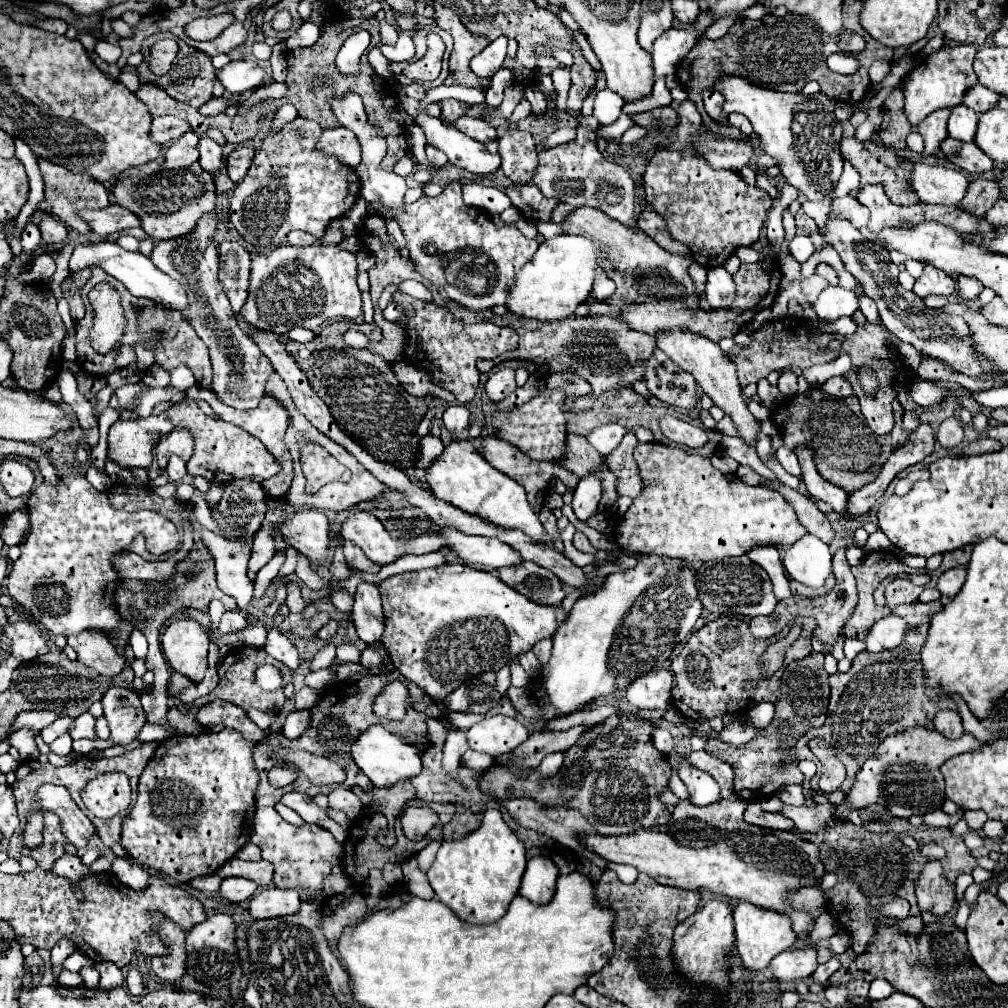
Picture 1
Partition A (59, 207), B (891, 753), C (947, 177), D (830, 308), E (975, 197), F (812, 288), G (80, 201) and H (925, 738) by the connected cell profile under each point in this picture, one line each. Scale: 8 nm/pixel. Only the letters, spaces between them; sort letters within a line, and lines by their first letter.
A G
B H
C
D
E
F

